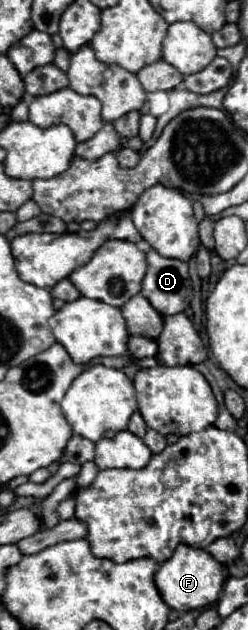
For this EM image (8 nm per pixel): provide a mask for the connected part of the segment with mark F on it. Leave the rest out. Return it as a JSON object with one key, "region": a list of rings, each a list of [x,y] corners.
{"region":[[[179,544],[173,556],[159,566],[155,574],[155,584],[169,608],[187,612],[187,610],[211,606],[219,600],[219,594],[225,584],[225,572],[223,572],[223,566],[209,552],[191,548],[187,544]]]}

